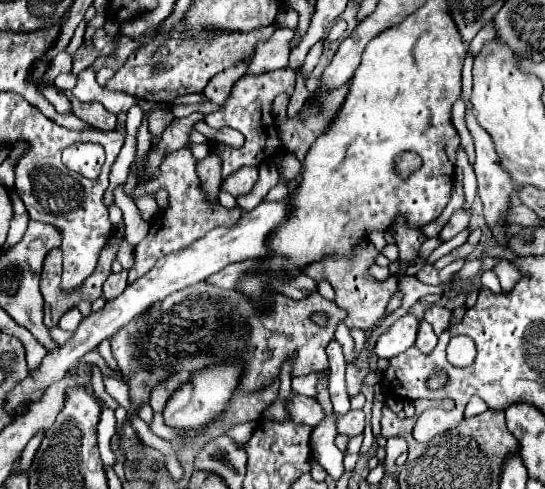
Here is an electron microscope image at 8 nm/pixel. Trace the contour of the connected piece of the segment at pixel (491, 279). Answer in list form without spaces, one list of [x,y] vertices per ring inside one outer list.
[[[489,268],[489,270],[483,270],[481,274],[479,274],[479,280],[481,280],[481,286],[485,286],[485,288],[489,288],[489,290],[493,290],[493,292],[499,292],[501,290],[501,286],[499,286],[499,280],[497,280],[497,276],[495,276],[495,272]]]

